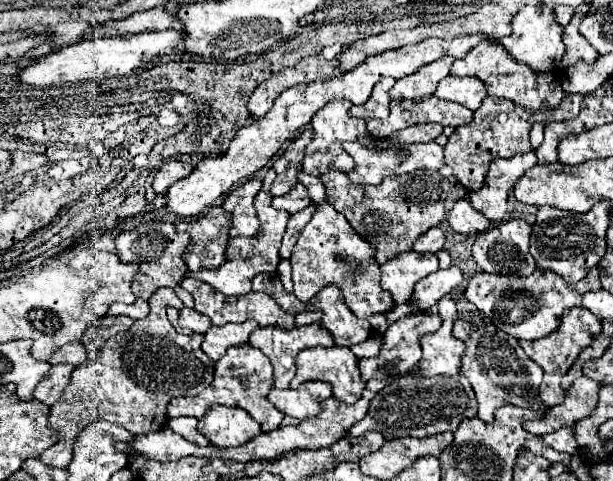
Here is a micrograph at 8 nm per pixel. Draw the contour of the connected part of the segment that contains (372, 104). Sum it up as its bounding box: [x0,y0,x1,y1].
[348,77,394,119]

